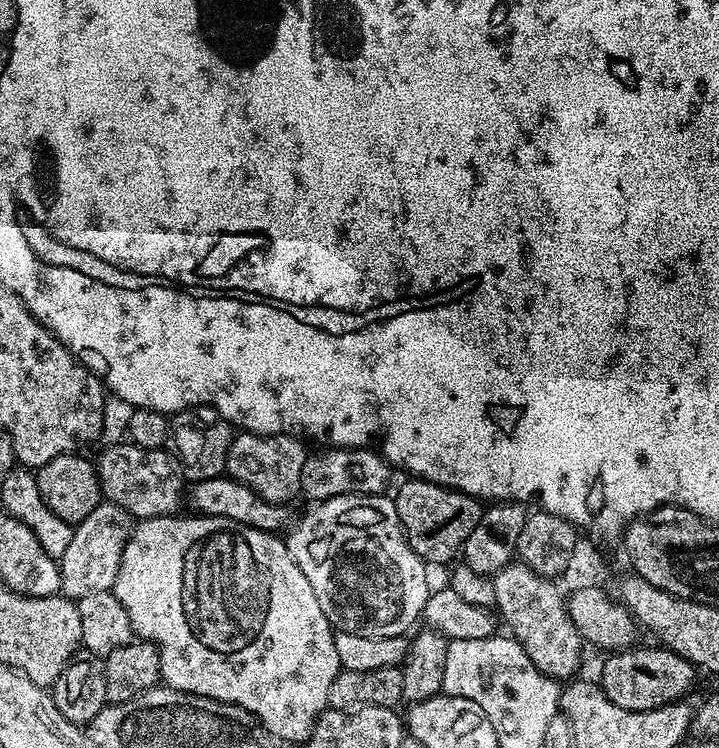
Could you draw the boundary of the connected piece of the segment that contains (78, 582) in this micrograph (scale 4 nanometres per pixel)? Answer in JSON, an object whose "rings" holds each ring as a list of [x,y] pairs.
{"rings":[[[101,502],[80,524],[75,525],[66,554],[58,558],[60,566],[60,592],[69,600],[80,600],[86,594],[111,592],[122,562],[124,547],[132,535],[133,517],[117,504]]]}

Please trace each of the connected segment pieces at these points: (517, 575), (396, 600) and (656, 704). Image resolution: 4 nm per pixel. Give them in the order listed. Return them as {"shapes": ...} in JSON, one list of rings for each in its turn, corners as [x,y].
{"shapes":[[[[513,562],[492,576],[494,582],[495,611],[499,619],[508,623],[507,631],[518,641],[522,650],[538,666],[542,674],[557,682],[568,682],[580,668],[582,637],[568,616],[565,597],[546,576],[534,574],[524,564]]],[[[388,494],[335,496],[313,503],[311,507],[300,521],[297,519],[291,525],[286,543],[288,553],[294,558],[302,574],[306,574],[306,582],[310,582],[314,598],[318,598],[322,614],[326,614],[336,632],[362,634],[366,638],[404,636],[407,628],[423,617],[430,595],[429,569],[404,536],[395,499]]],[[[633,646],[627,650],[617,651],[609,655],[612,657],[601,666],[598,683],[603,688],[606,698],[610,698],[614,706],[622,706],[622,710],[635,712],[654,710],[685,699],[698,675],[696,665],[663,646],[640,647]]]]}

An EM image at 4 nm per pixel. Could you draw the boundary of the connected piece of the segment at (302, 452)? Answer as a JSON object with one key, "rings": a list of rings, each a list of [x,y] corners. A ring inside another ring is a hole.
{"rings":[[[237,431],[230,442],[230,450],[226,454],[225,473],[233,480],[242,482],[242,486],[250,486],[254,494],[266,498],[266,502],[287,505],[288,500],[301,495],[300,483],[302,482],[302,466],[306,466],[309,449],[304,449],[305,441],[301,437],[285,434],[282,436],[259,436],[253,432]]]}

